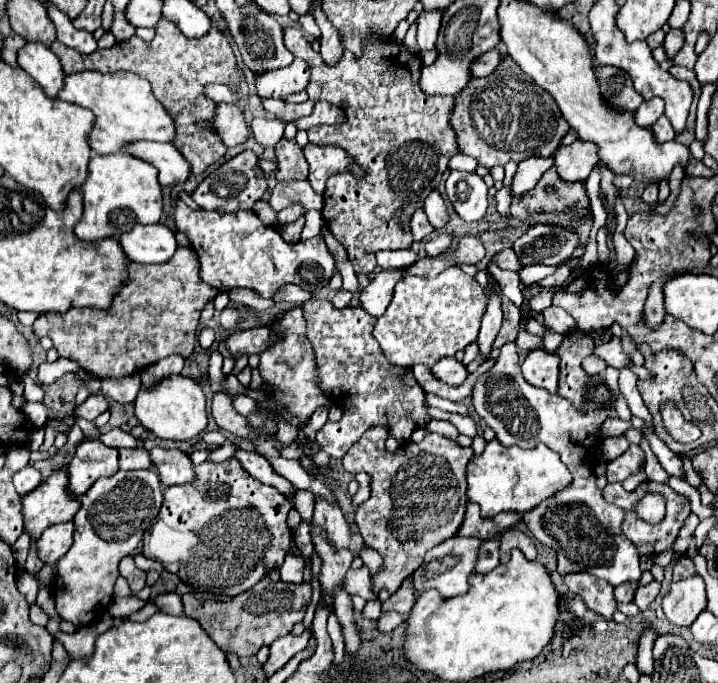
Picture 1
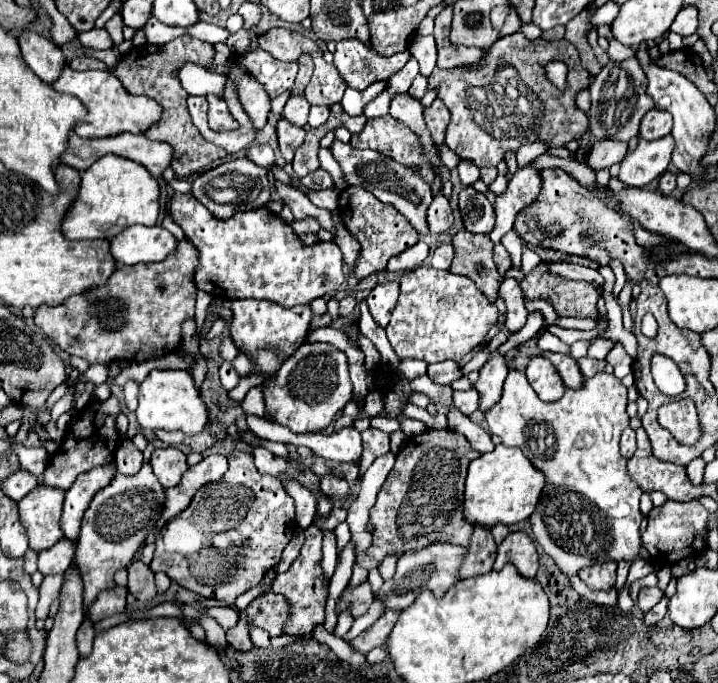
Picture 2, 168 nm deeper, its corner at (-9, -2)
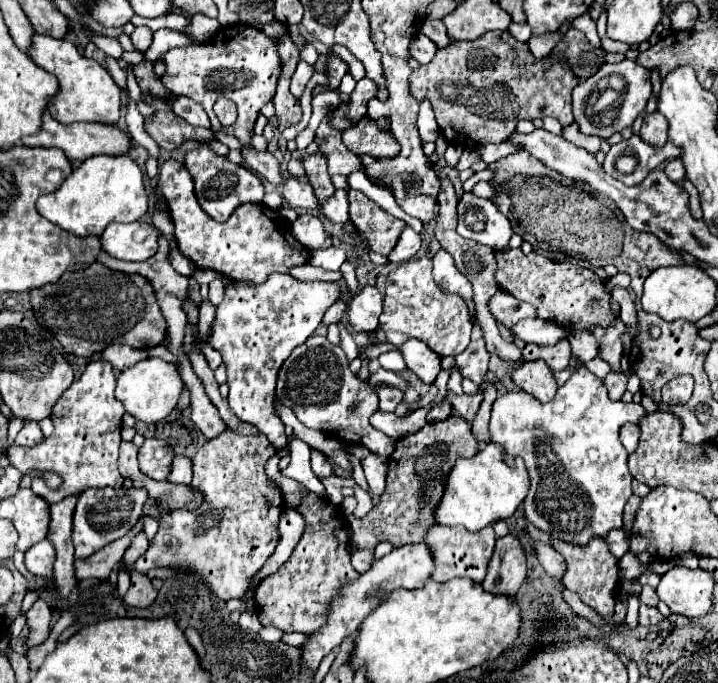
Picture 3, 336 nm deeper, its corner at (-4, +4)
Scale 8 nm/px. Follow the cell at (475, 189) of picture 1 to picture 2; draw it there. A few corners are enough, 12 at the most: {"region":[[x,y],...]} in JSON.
{"region":[[473,187],[459,195],[469,233],[489,235],[495,227],[493,205]]}

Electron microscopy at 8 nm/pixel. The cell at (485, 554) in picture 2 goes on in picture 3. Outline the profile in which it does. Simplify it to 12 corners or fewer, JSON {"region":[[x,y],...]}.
{"region":[[436,525],[426,543],[436,557],[434,581],[482,583],[494,529],[478,533]]}

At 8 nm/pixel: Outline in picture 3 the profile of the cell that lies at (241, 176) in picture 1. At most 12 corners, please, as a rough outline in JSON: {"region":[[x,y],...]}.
{"region":[[200,147],[184,159],[200,207],[216,221],[260,203],[262,181]]}

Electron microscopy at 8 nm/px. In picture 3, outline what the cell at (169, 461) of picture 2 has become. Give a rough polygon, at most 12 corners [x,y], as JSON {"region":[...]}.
{"region":[[160,439],[138,451],[140,471],[166,481],[176,453]]}

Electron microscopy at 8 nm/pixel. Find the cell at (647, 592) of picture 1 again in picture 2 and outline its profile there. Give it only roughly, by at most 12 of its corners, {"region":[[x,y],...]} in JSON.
{"region":[[663,597],[651,611],[645,613],[645,623],[657,625],[667,613],[667,599]]}

